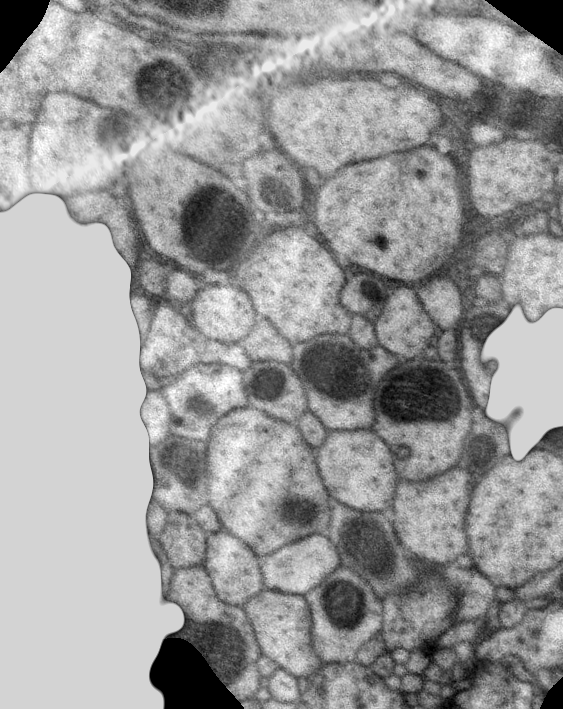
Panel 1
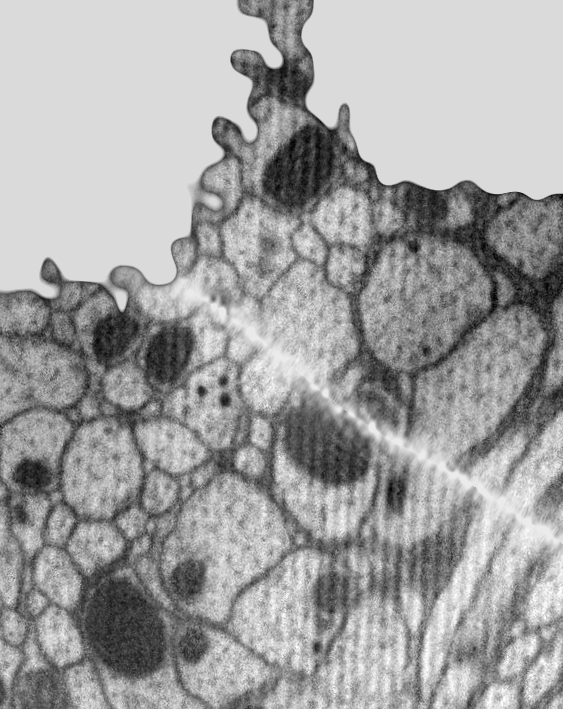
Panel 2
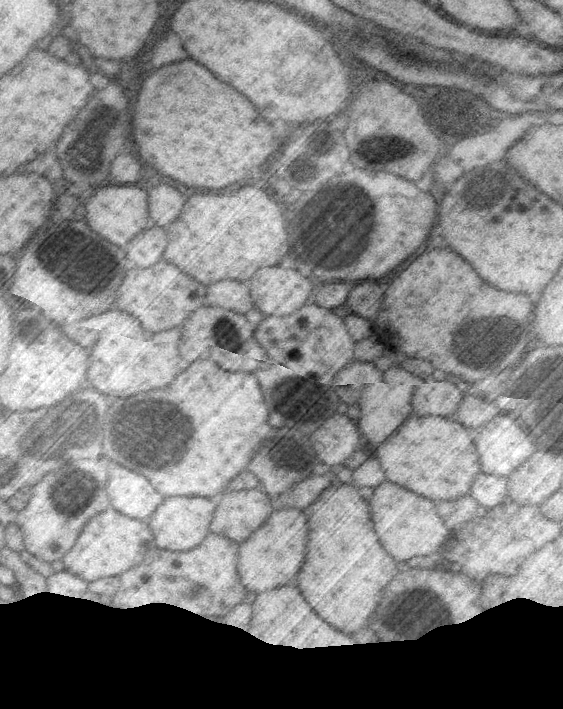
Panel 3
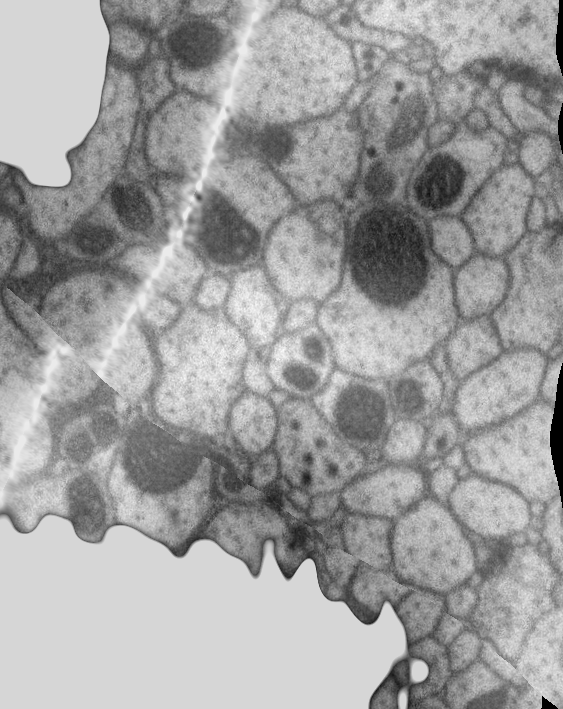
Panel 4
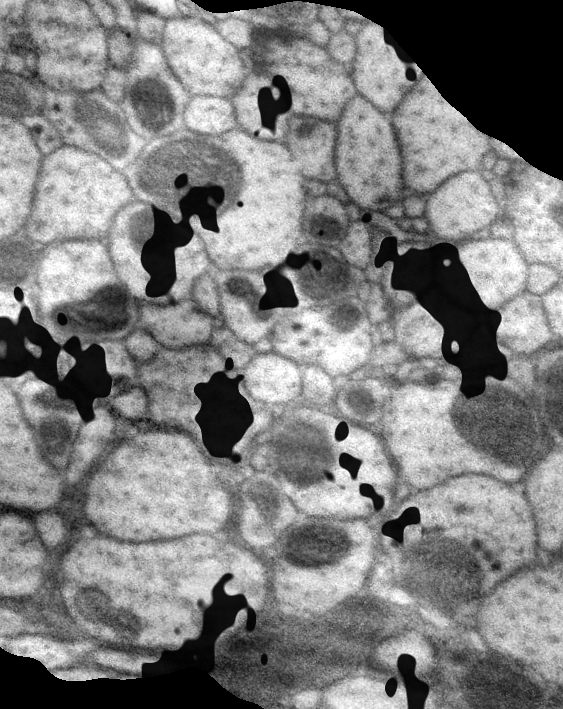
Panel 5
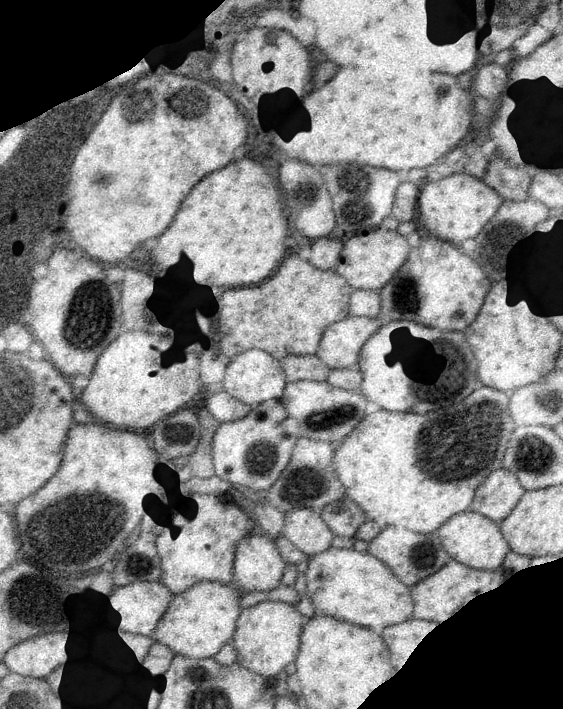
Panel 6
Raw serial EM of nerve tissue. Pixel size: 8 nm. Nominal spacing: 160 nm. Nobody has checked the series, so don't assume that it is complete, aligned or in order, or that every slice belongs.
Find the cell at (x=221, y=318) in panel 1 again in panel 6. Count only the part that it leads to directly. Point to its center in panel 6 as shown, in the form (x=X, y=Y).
(x=253, y=376)

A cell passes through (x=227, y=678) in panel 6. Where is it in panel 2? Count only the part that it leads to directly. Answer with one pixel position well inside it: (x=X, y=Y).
(x=2, y=553)

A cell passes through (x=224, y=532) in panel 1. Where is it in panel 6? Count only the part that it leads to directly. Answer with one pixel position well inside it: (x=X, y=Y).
(x=474, y=539)

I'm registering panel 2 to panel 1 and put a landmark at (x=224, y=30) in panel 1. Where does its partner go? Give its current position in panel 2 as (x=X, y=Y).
(x=468, y=562)

